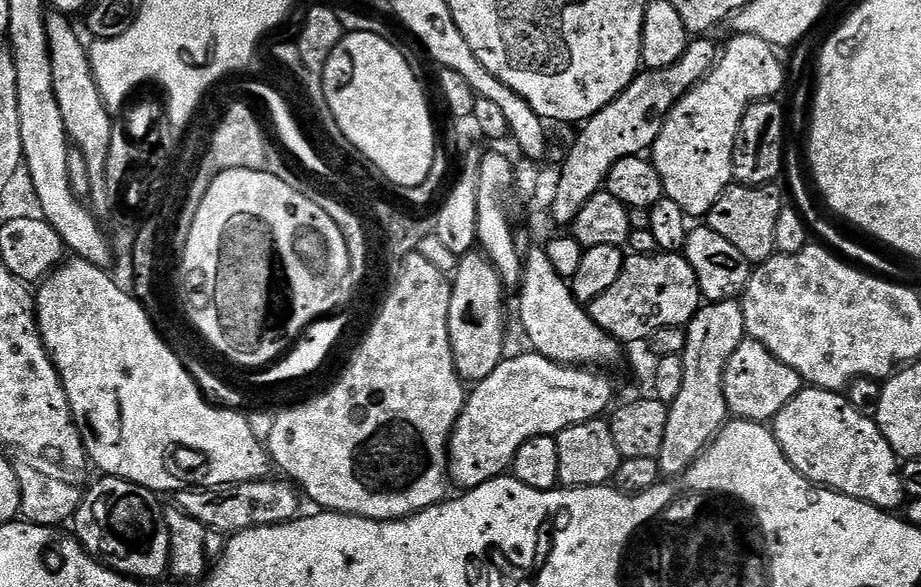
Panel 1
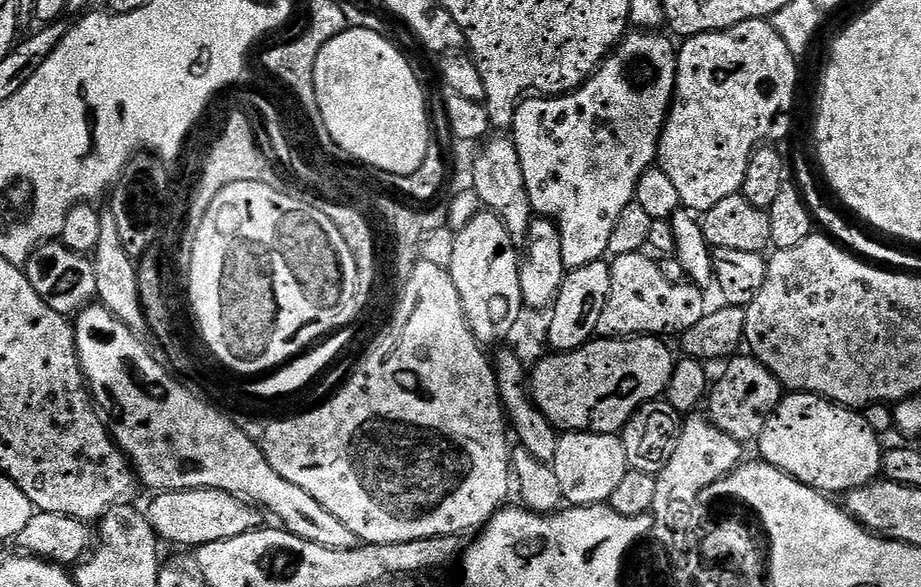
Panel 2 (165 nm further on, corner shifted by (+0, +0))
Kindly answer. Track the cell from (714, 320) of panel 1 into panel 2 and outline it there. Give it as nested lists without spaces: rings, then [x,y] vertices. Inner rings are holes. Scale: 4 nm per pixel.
[[[692,414],[684,420],[682,434],[678,437],[678,450],[674,450],[670,462],[666,462],[666,466],[662,466],[662,470],[655,477],[658,486],[650,515],[653,520],[657,519],[663,524],[665,532],[662,535],[665,541],[675,542],[681,537],[682,516],[687,511],[686,506],[691,504],[697,494],[719,480],[724,481],[735,468],[745,463],[744,448],[741,441],[718,430],[716,423],[707,415]]]

